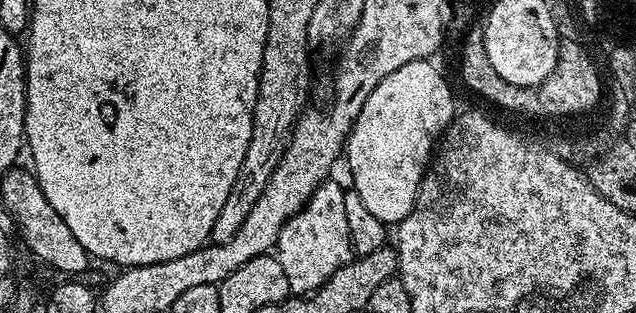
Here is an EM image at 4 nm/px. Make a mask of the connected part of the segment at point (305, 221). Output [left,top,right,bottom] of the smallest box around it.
[276,180,352,296]

